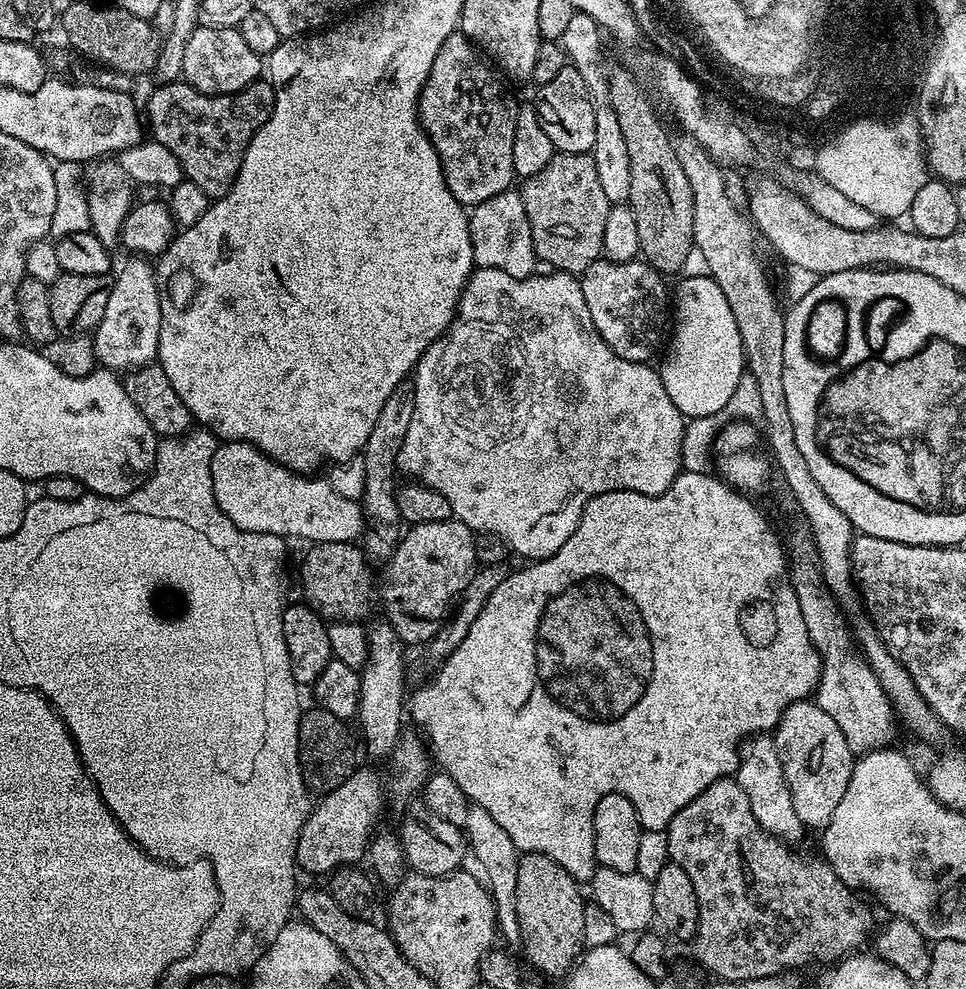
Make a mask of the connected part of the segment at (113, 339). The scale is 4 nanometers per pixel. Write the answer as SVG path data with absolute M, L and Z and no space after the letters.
M128 258L118 272L119 268L112 280L112 293L110 302L106 304L106 314L102 314L102 322L91 339L95 359L105 369L124 374L129 370L146 368L157 359L162 330L162 306L160 288L156 285L156 270L147 259Z

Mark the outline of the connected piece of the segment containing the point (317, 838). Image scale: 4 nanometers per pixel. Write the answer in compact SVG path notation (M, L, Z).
M362 766L337 790L325 793L319 800L318 806L309 811L300 831L296 861L303 871L327 875L338 867L359 863L365 857L368 842L377 829L384 808L384 788L381 780Z

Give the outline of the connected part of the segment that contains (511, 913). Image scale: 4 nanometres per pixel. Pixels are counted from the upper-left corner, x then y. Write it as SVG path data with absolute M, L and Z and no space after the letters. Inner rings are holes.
M469 807L462 831L471 859L473 856L484 871L483 879L486 881L488 893L492 895L492 905L496 908L496 927L499 935L506 943L519 945L520 912L518 907L516 908L518 903L516 891L521 851L514 846L514 842L510 842L510 834L506 834L506 830L502 830L502 826L498 826L498 822L494 822L494 818L490 818L490 814L486 814L486 810L481 808Z

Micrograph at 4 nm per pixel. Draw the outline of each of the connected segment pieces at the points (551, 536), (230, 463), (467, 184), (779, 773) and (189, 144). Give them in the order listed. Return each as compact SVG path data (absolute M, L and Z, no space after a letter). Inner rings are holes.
M476 268L473 271L460 295L460 304L451 326L425 350L416 363L414 419L410 422L410 430L406 430L406 442L402 442L402 450L396 459L399 471L408 475L405 477L438 490L438 494L442 494L446 502L450 502L453 517L472 529L473 533L498 534L498 538L507 542L515 555L517 552L520 556L529 556L527 559L532 562L550 558L558 550L562 550L562 546L566 546L566 538L574 534L580 521L580 511L586 506L586 502L590 502L590 498L618 490L647 496L660 496L670 490L682 471L680 455L686 427L686 417L670 400L659 371L655 367L652 369L653 365L648 362L639 364L618 358L618 354L614 354L614 350L606 346L606 342L590 322L590 310L586 310L586 298L582 298L579 279L570 272L548 270L545 273L545 276L533 274L519 280L493 268ZM528 408L580 408L584 416L580 416L580 420L576 420L576 416L564 416L564 420L560 420L560 428L552 428L552 420L528 416Z
M225 441L217 445L211 458L211 480L214 482L216 504L239 529L250 533L270 533L285 538L304 538L309 543L326 541L355 543L363 537L368 526L363 505L334 490L331 483L319 476L290 471L253 444L244 441Z
M457 30L442 42L442 50L438 50L438 58L434 58L434 66L430 66L430 74L420 91L420 124L442 162L450 194L454 194L454 198L458 198L458 202L465 206L481 204L486 202L486 198L494 198L494 194L509 191L516 176L514 126L518 126L520 104L512 104L512 96L508 93L507 86L496 77L495 71L497 72L497 69L481 55L477 45Z
M757 734L747 741L740 757L740 767L734 773L734 779L746 790L746 798L750 798L750 810L754 818L772 836L785 842L796 842L806 832L804 824L794 814L794 806L790 798L790 790L786 786L786 778L782 770L782 758L778 758L778 746L775 739L768 734Z
M259 78L253 81L252 84L246 85L244 89L236 93L226 93L221 96L207 96L204 93L200 93L198 90L191 87L191 85L185 82L177 82L173 84L162 84L153 87L153 92L148 96L148 118L146 114L146 128L150 134L151 139L162 146L166 146L170 153L174 154L174 158L180 163L181 170L183 172L183 179L194 182L194 186L198 186L198 190L202 190L207 194L209 201L221 200L224 195L230 190L230 186L234 186L234 182L238 178L238 170L242 170L242 158L246 154L246 150L250 146L250 142L254 138L254 134L258 134L258 130L261 126L268 121L270 114L272 113L272 107L276 101L276 89L267 79Z

